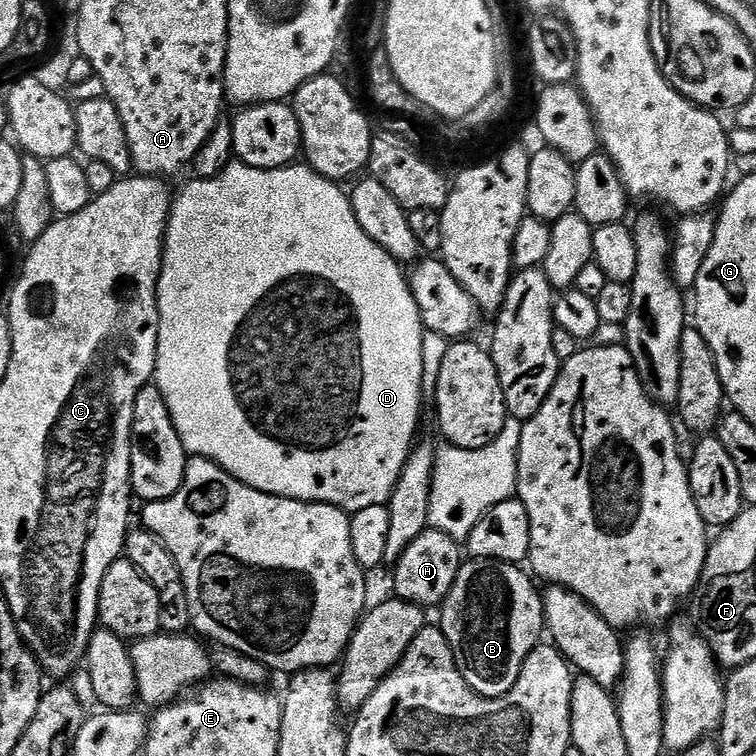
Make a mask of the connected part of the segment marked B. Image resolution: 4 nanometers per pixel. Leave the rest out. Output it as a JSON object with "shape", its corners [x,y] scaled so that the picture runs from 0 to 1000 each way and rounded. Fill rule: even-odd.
{"shape":[[[620,739],[610,745],[608,757],[581,806],[579,829],[601,865],[604,886],[631,918],[643,923],[659,923],[677,911],[680,902],[685,902],[685,892],[696,870],[716,851],[722,836],[716,784],[712,778],[709,783],[704,774],[705,763],[697,755],[693,758],[693,754],[680,746],[665,746],[663,741]]]}

